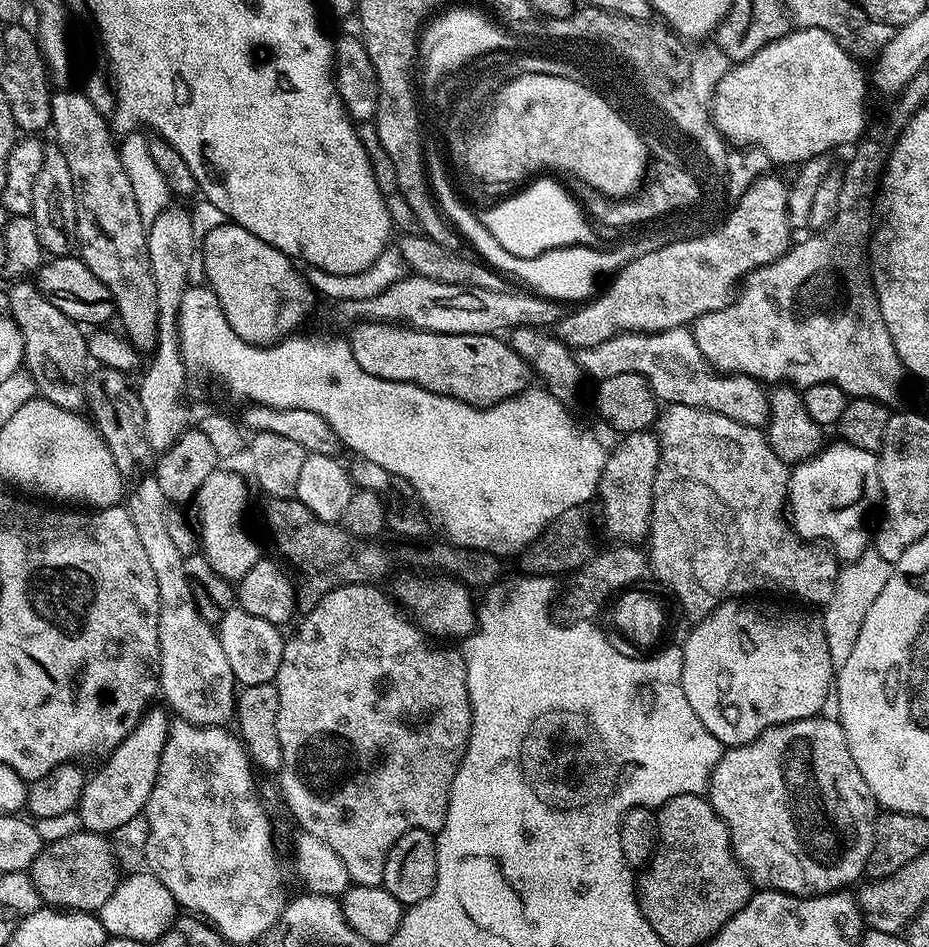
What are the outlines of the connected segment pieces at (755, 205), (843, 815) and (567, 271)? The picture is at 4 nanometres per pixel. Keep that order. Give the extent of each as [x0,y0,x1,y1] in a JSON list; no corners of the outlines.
[[555,174,794,350],[707,715,878,896],[425,147,624,304]]

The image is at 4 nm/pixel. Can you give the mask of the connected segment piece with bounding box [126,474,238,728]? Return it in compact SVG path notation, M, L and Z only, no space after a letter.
M148 474L133 492L131 489L126 507L146 554L150 554L150 567L154 569L154 579L158 582L159 695L164 695L163 703L173 713L176 711L175 715L179 719L203 728L227 725L236 711L238 685L230 670L230 661L222 651L219 631L200 617L192 587L186 578L185 553L180 552L172 537L172 528L168 525L170 501L162 492L155 475Z

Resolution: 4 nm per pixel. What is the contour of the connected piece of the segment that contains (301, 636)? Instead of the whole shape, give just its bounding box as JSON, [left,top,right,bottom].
[274,584,472,888]

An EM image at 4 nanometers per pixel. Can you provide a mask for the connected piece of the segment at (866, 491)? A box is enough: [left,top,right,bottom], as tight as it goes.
[786,442,882,562]

